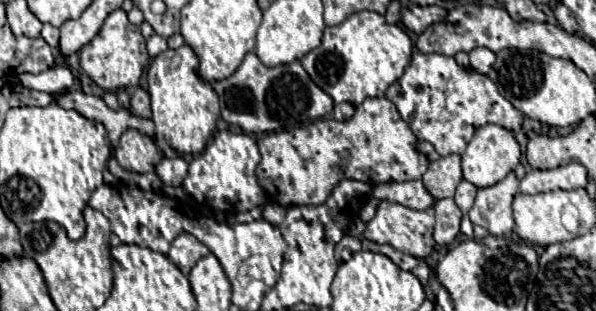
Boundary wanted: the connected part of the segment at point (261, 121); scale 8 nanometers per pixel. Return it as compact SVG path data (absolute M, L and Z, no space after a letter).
M249 52L241 66L229 78L213 82L211 86L221 100L221 118L227 124L239 126L247 134L297 128L297 110L299 126L305 126L315 118L325 118L333 112L333 100L307 76L297 60L291 64L269 68L257 58L257 54Z

